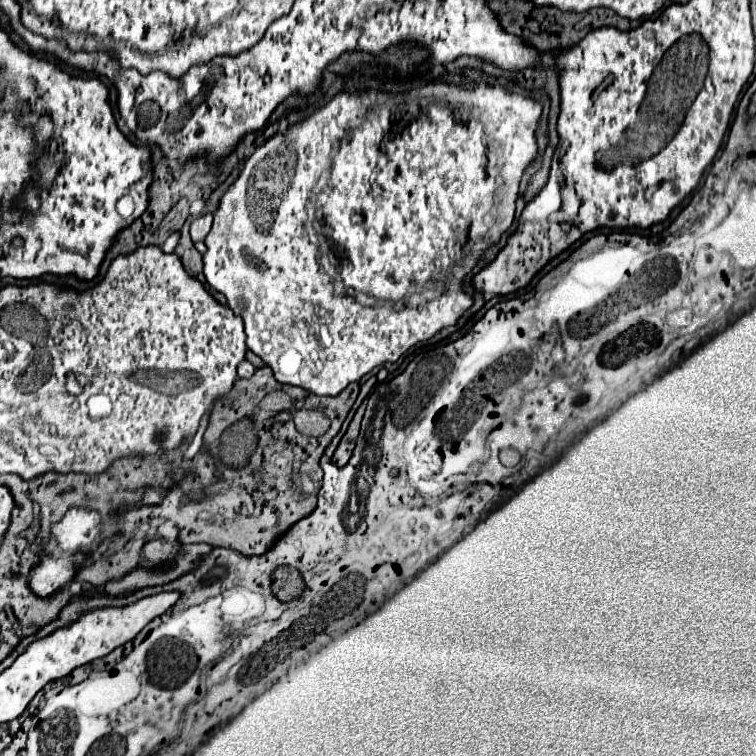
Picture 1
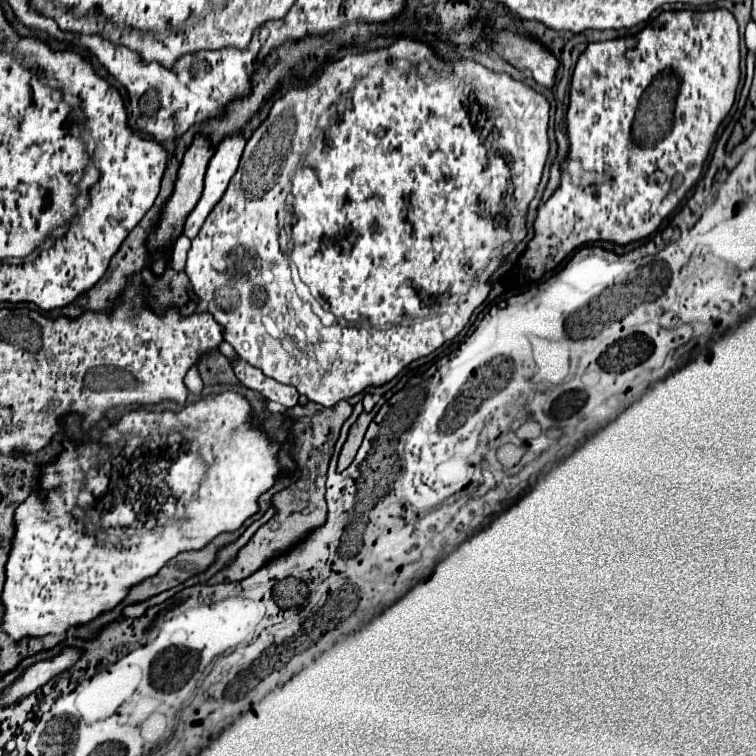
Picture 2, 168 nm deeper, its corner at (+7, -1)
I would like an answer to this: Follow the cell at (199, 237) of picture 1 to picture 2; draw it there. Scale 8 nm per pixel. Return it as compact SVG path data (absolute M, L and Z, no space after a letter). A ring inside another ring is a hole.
M238 131L238 133L232 133L232 135L224 137L222 143L216 147L216 153L210 159L208 171L206 171L206 177L204 177L202 197L196 203L194 211L188 215L186 225L184 225L184 235L188 239L192 239L200 231L208 213L214 209L214 205L224 195L232 175L238 169L238 161L242 157L244 145L246 145L246 137L242 135L242 131Z

